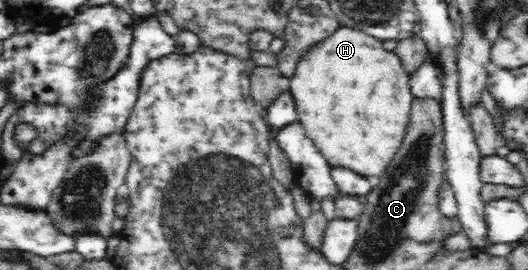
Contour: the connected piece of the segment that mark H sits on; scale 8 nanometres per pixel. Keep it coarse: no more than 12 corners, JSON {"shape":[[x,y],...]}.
{"shape":[[340,26],[289,77],[328,164],[376,181],[407,132],[409,76]]}

